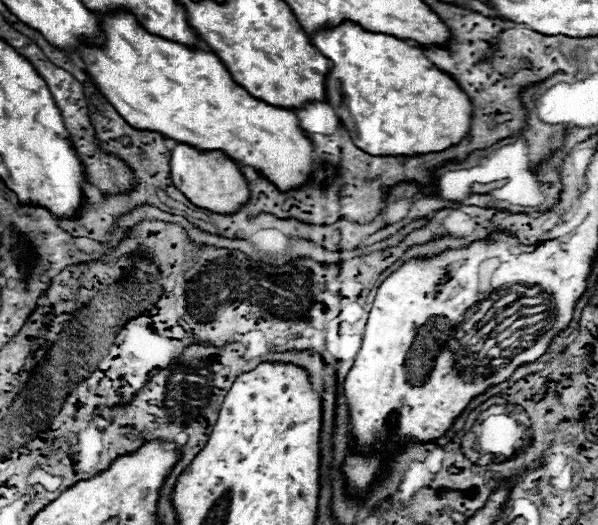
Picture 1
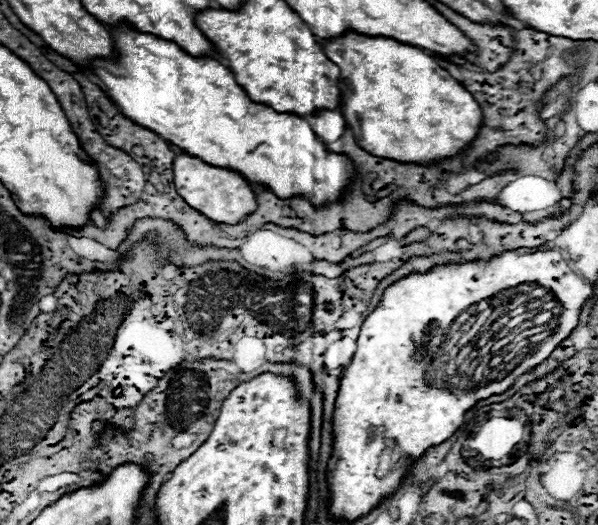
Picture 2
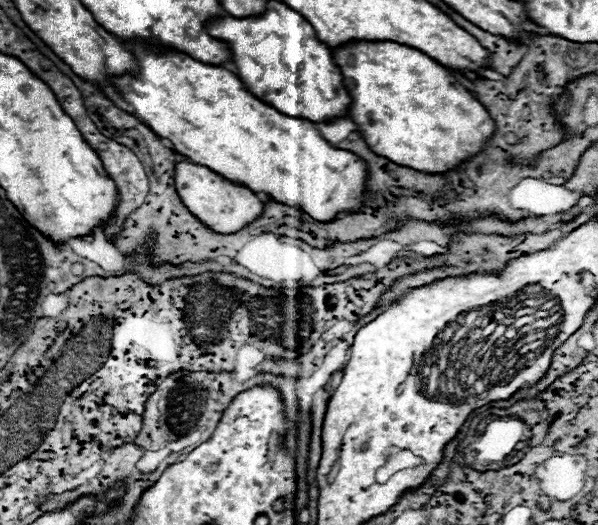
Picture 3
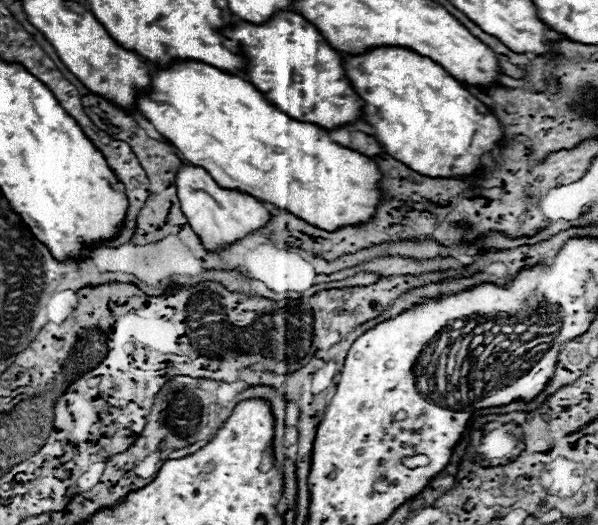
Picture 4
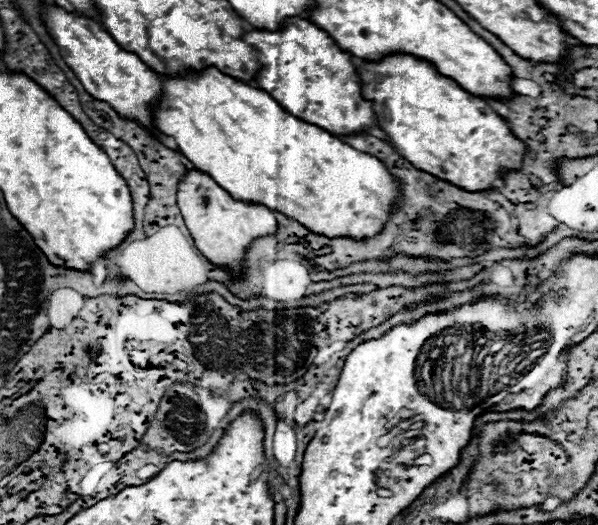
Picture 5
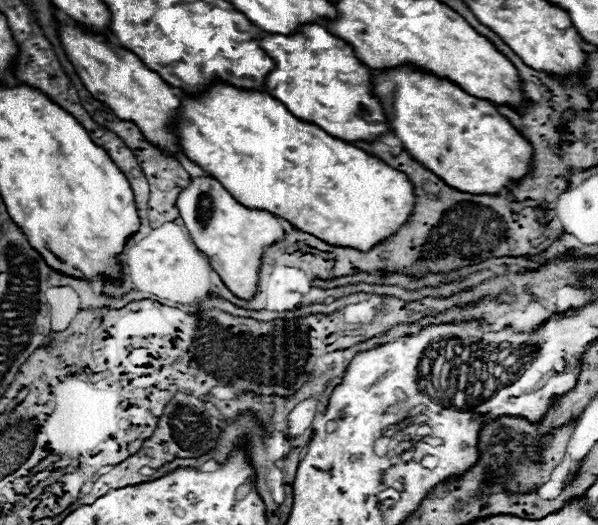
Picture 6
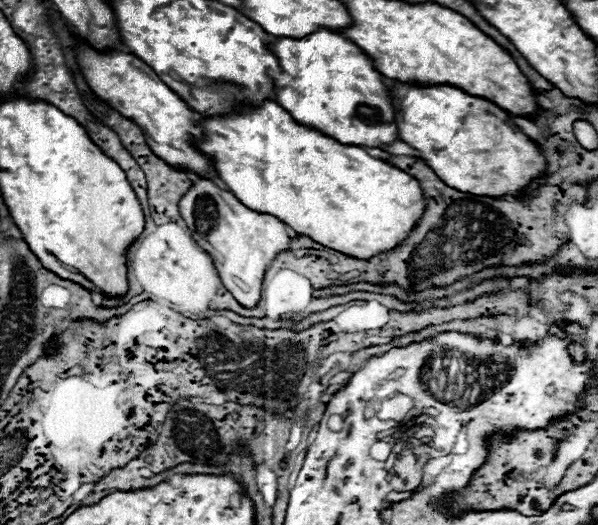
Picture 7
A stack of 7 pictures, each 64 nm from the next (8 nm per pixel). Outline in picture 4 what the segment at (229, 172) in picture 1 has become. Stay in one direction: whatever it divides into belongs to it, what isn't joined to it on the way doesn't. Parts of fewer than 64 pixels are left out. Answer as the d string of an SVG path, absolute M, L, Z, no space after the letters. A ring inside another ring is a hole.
M182 166L180 174L176 176L176 188L180 208L208 252L216 252L246 238L248 234L264 228L272 218L262 202L248 194L240 194L218 186L216 180L204 168L198 166Z

